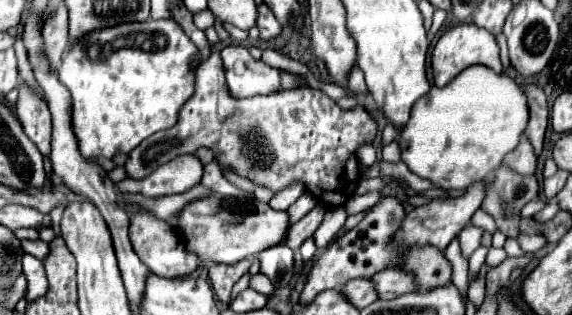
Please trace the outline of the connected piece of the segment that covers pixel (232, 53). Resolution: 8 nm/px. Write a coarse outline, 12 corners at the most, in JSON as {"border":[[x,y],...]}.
{"border":[[227,45],[221,59],[231,97],[281,91],[279,69]]}

